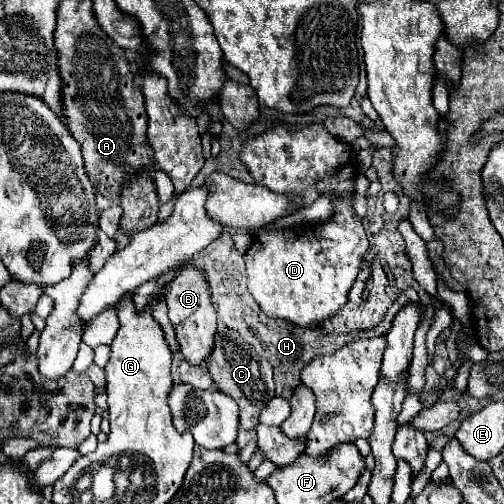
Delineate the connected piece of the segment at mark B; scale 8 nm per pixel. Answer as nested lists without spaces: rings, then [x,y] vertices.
[[[184,266],[184,270],[180,270],[180,274],[172,280],[172,286],[168,286],[166,290],[166,304],[168,318],[176,330],[184,360],[192,366],[204,366],[212,354],[214,342],[214,304],[210,298],[210,286],[206,276],[192,266]]]

